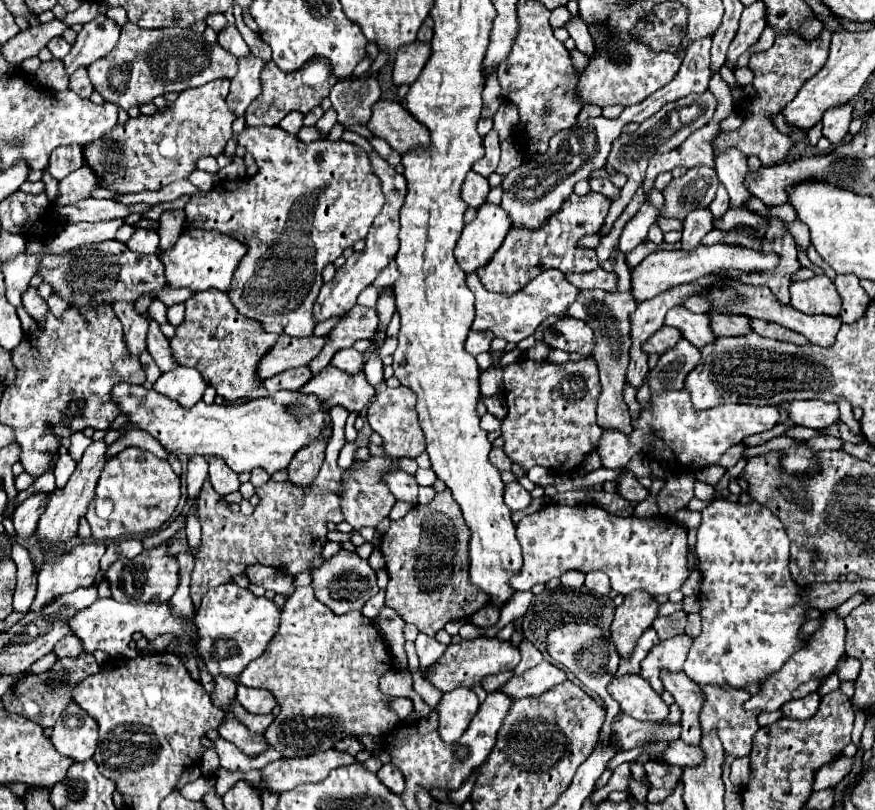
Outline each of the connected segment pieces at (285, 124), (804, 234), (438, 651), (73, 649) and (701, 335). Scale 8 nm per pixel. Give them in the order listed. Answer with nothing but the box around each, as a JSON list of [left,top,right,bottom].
[[280,112,304,134],[787,220,810,252],[414,634,446,668],[54,636,82,658],[664,306,718,348]]

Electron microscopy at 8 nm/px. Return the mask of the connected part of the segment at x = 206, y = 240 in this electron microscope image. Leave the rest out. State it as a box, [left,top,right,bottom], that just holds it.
[160,230,246,292]

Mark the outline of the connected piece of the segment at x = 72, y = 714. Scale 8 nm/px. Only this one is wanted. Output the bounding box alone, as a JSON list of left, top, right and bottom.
[50,702,98,762]

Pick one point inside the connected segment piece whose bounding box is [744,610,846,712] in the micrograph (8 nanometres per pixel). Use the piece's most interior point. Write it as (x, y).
(802, 674)

